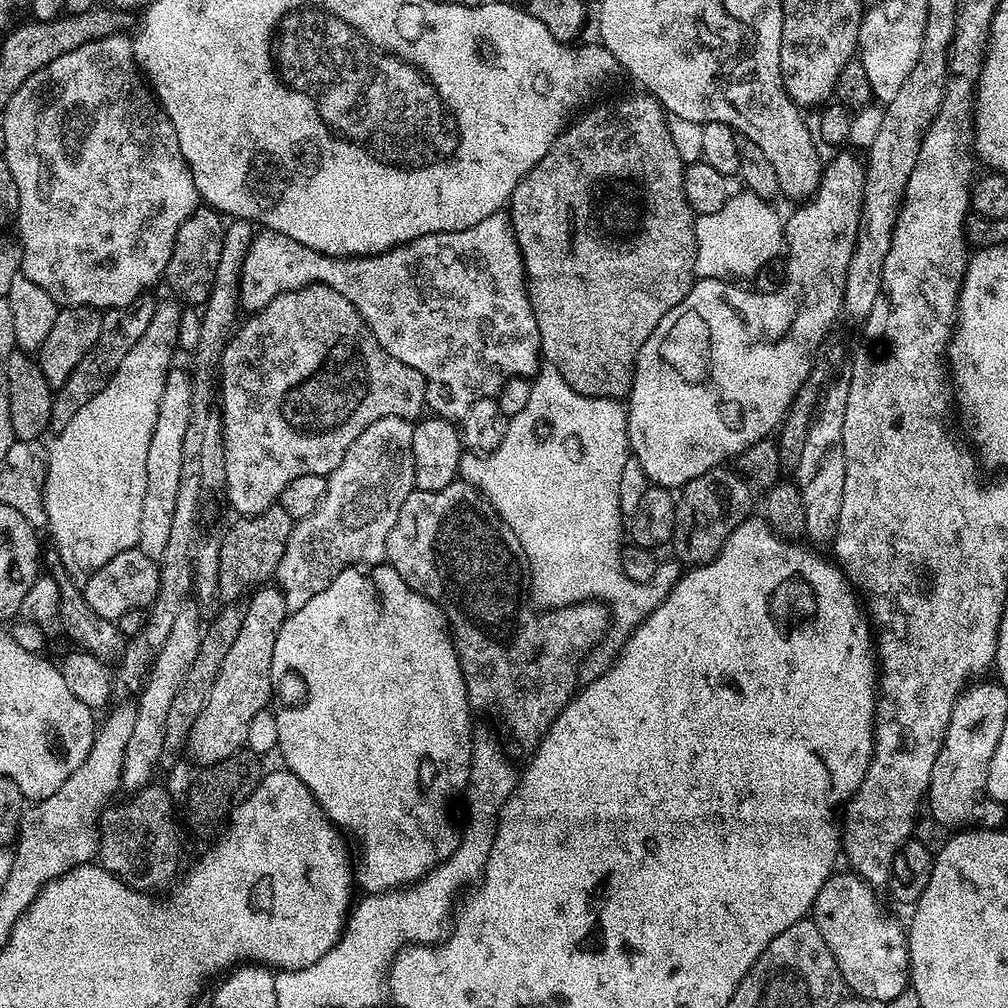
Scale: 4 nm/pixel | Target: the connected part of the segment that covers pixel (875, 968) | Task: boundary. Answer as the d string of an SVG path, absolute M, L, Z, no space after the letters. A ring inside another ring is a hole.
M837 871L818 890L810 916L818 930L822 930L822 938L826 938L826 946L830 946L851 995L861 1000L887 1002L910 988L908 934L905 925L900 925L880 905L876 892L873 885L855 872Z

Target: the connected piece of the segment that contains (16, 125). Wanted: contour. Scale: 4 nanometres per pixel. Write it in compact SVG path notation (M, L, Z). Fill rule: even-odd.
M124 35L103 36L78 46L78 50L70 50L54 58L54 62L42 66L42 70L30 74L30 78L26 78L22 86L18 86L14 98L10 98L10 102L2 109L4 116L2 154L18 186L20 199L20 210L14 221L14 228L20 231L20 236L18 235L20 271L26 278L30 278L30 282L42 286L46 294L50 294L64 306L84 304L88 308L97 310L127 308L130 302L152 290L148 288L164 280L164 271L170 262L170 250L174 250L174 238L178 238L182 222L186 222L186 218L190 218L190 214L201 203L188 163L180 153L178 134L136 63L136 55L132 49L133 37Z

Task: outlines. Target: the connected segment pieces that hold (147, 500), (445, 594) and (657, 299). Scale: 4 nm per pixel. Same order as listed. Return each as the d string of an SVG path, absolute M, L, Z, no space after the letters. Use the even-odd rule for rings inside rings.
M173 366L166 374L166 386L162 386L162 402L158 402L158 422L154 422L154 434L150 434L150 450L146 453L146 494L142 498L142 522L138 526L139 549L148 553L151 560L159 561L162 550L166 550L166 542L170 539L170 522L174 519L174 505L178 498L178 481L182 478L182 442L192 427L192 374L187 367Z
M454 482L442 490L434 490L433 492L414 490L409 494L406 502L402 502L400 513L398 514L398 522L394 522L394 530L390 530L390 538L386 538L386 560L391 568L398 570L401 578L415 592L420 592L427 600L433 600L444 611L444 617L448 620L452 640L456 644L458 662L460 663L460 669L464 675L466 690L468 691L469 705L476 710L481 708L484 712L492 711L492 716L496 719L496 724L500 727L501 734L504 735L504 744L508 747L506 752L509 757L531 757L536 747L542 742L544 735L547 734L548 727L555 722L558 714L568 705L568 701L572 699L574 693L577 691L578 683L576 684L576 676L578 680L578 660L576 664L576 655L583 648L589 647L588 649L591 649L593 647L591 644L603 634L604 627L609 627L609 613L599 603L577 602L563 609L562 616L564 616L564 624L560 624L561 613L559 611L544 610L539 612L535 607L532 607L533 609L527 608L523 600L523 596L526 596L526 561L522 546L518 542L514 530L510 530L508 523L497 514L494 506L485 498L483 492L475 488L473 484L467 482Z
M639 95L628 96L625 100L610 105L609 108L600 108L597 112L582 117L581 120L573 119L550 146L546 155L517 182L510 201L512 229L524 259L528 297L530 306L534 310L534 318L538 322L540 351L543 359L549 364L558 366L558 374L562 374L562 378L566 378L566 382L570 382L570 386L578 390L578 394L611 400L620 400L631 392L636 359L642 342L650 338L654 326L662 322L665 314L674 310L674 306L678 306L678 302L682 302L682 298L690 294L693 284L698 279L696 274L696 216L684 196L686 160L680 157L680 152L676 149L676 140L668 129L670 120L663 106L653 96Z

